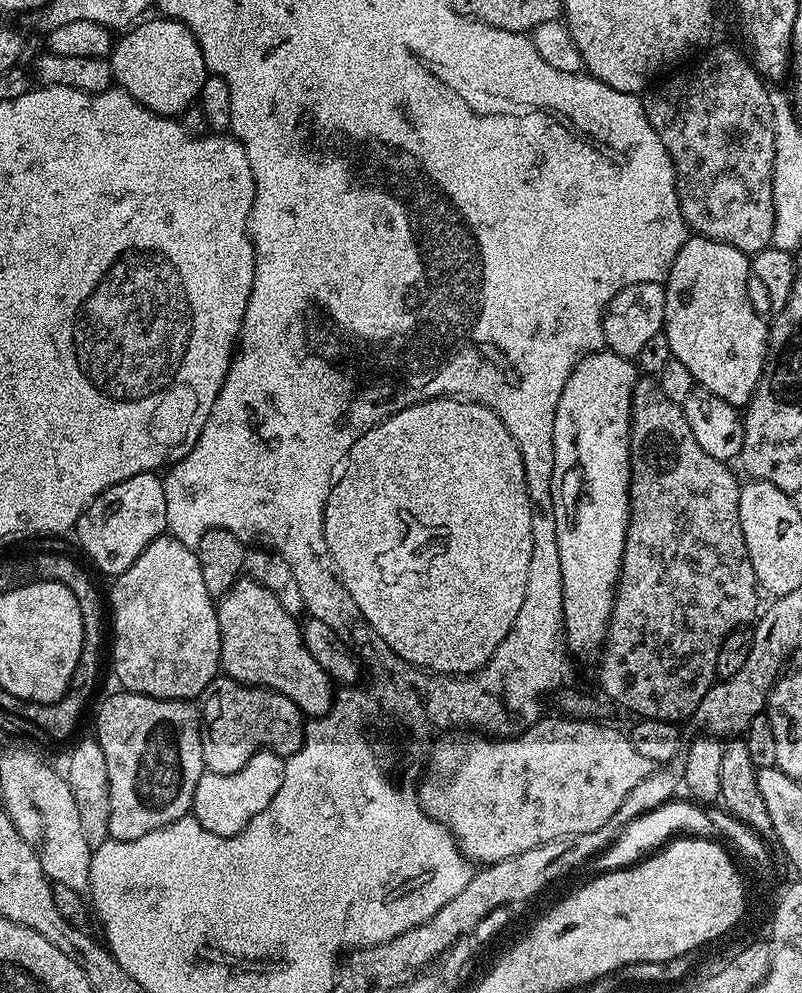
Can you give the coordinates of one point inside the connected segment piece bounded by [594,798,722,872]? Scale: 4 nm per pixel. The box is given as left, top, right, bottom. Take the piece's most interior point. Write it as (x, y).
(649, 832)

